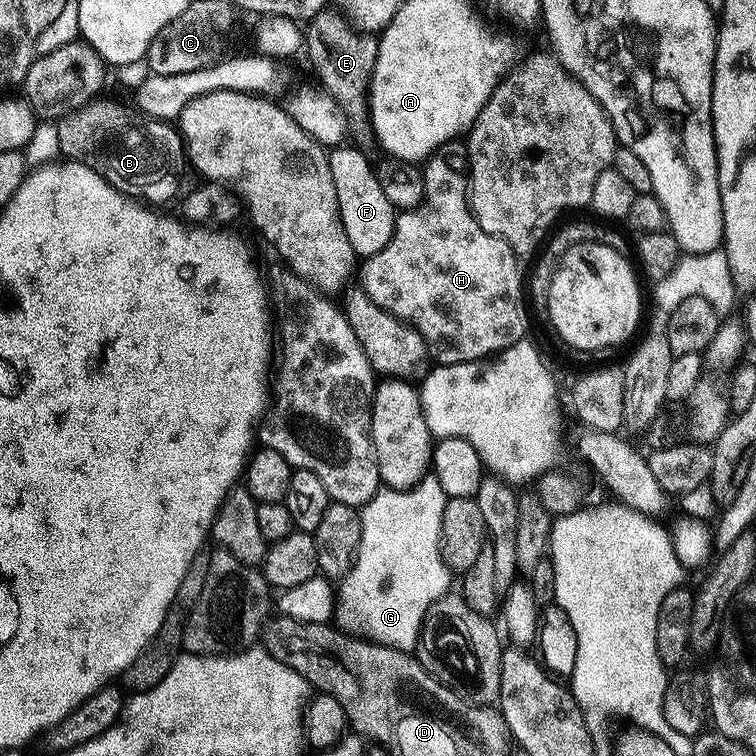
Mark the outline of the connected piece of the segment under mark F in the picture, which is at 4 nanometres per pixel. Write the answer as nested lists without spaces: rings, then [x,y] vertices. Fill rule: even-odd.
[[[333,147],[328,152],[328,165],[330,174],[334,174],[334,186],[338,190],[338,206],[342,226],[346,226],[346,238],[350,238],[350,246],[354,246],[357,257],[367,258],[378,254],[378,250],[390,242],[398,212],[392,207],[390,198],[386,198],[386,190],[382,190],[374,164],[364,157],[367,155],[359,147],[348,147]]]

